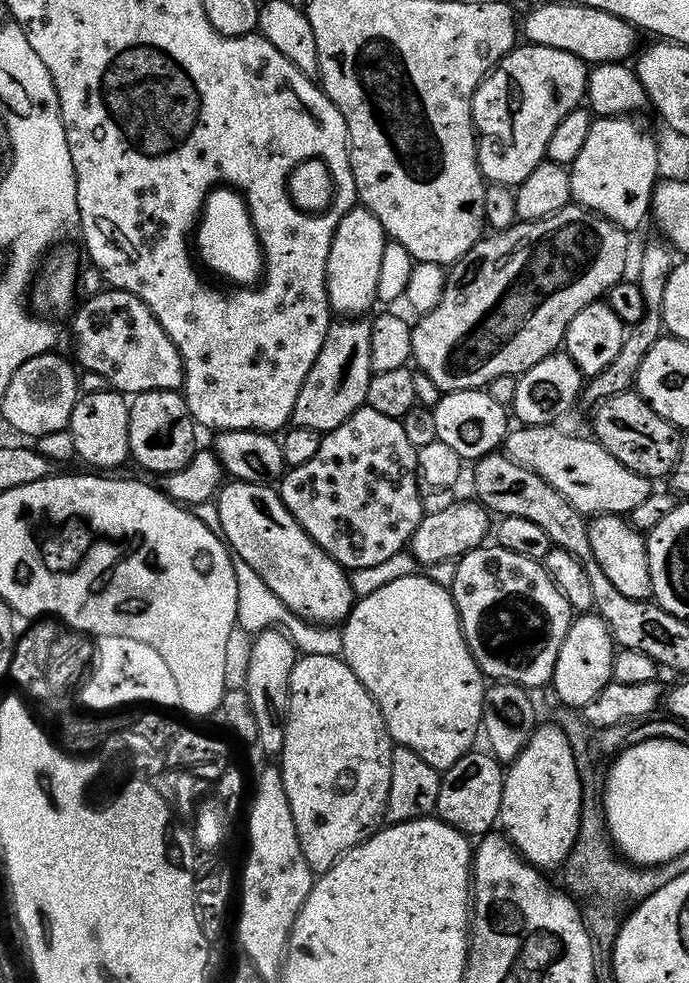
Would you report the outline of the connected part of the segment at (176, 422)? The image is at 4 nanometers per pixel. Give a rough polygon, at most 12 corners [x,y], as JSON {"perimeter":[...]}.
{"perimeter":[[173,390],[131,397],[130,456],[160,478],[198,450]]}

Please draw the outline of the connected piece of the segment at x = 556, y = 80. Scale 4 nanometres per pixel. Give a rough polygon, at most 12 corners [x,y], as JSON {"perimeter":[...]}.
{"perimeter":[[527,42],[472,96],[485,181],[521,184],[589,65]]}

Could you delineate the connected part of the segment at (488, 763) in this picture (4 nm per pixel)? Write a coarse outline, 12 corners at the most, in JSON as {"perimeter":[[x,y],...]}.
{"perimeter":[[467,752],[441,773],[435,815],[470,838],[499,821],[504,768]]}

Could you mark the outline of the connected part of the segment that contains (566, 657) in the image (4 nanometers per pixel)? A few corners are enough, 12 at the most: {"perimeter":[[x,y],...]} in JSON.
{"perimeter":[[595,612],[577,615],[551,687],[583,709],[611,681],[616,644]]}

